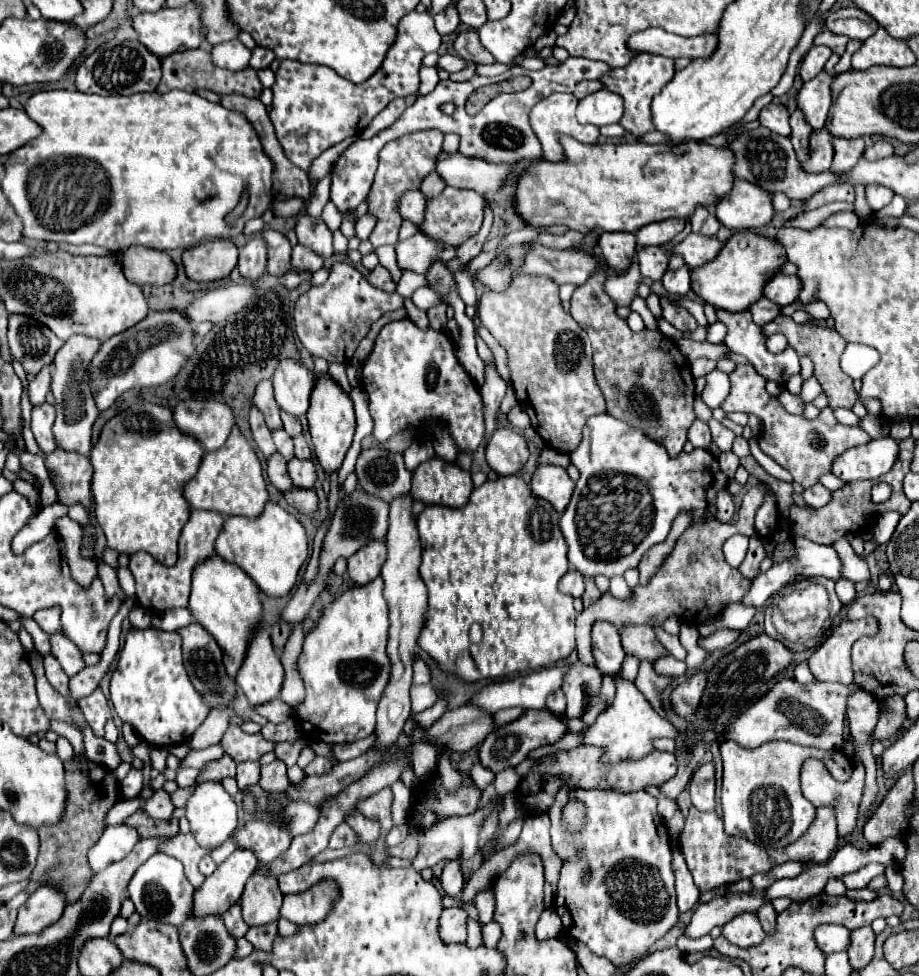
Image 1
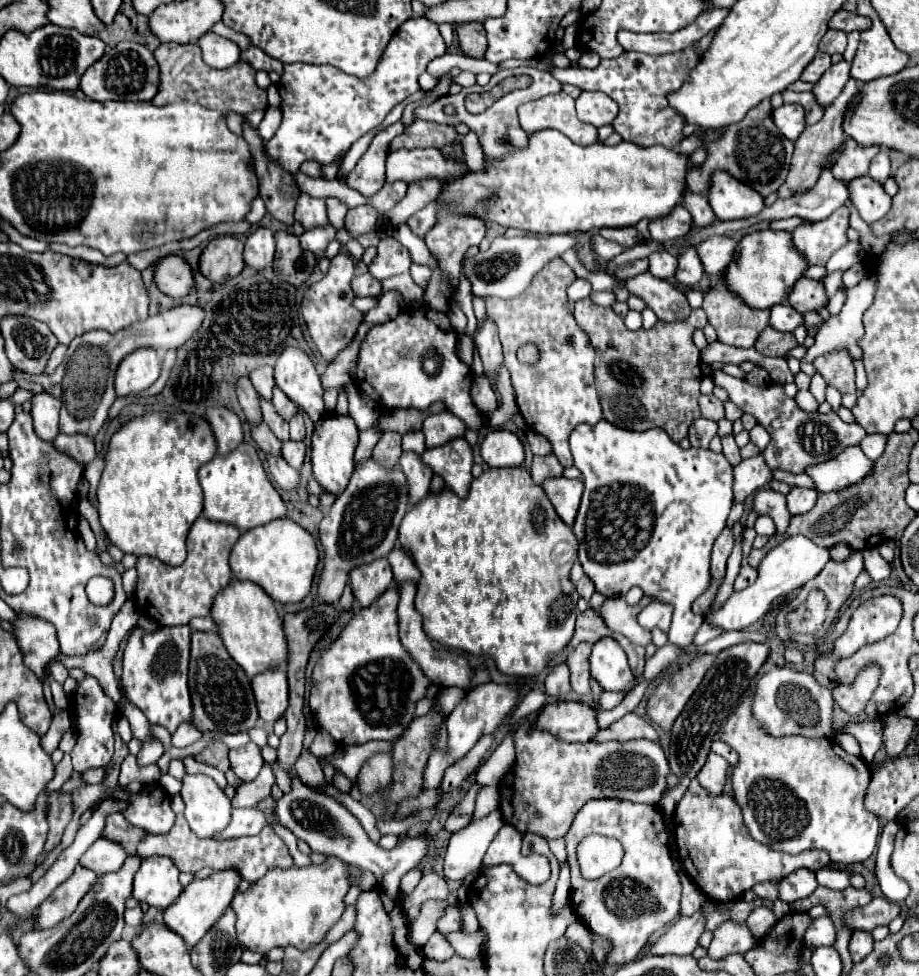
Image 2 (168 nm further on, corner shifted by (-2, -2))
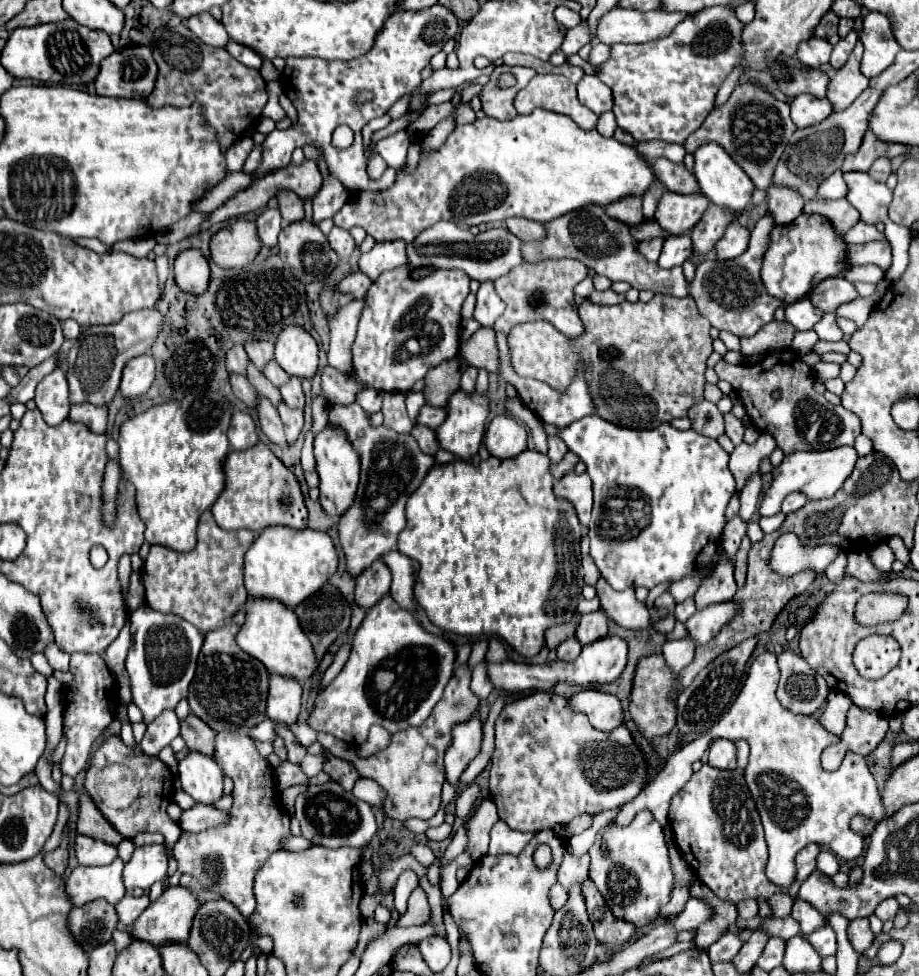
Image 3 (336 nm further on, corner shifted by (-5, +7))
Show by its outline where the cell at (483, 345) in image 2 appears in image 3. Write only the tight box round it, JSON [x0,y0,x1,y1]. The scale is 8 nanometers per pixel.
[474,282,504,328]

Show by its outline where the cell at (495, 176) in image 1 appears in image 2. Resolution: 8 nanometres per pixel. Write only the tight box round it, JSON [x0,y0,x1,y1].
[387,149,463,183]

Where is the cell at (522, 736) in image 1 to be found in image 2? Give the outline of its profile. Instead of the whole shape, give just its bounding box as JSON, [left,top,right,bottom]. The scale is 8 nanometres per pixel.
[535,701,599,743]

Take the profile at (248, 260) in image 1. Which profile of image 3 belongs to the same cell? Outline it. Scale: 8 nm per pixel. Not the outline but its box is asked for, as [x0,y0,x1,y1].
[256,208,282,248]

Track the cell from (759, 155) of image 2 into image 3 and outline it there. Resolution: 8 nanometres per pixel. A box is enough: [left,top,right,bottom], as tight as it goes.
[684,84,796,190]

